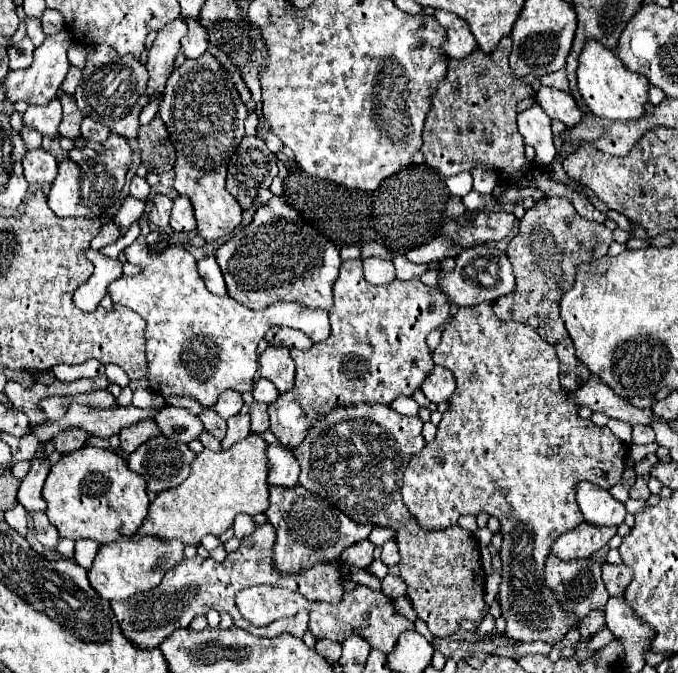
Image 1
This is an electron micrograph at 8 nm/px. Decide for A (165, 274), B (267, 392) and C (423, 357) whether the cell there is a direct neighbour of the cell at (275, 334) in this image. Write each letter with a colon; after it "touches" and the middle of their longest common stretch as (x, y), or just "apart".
A: touches (292, 328)
B: apart
C: touches (301, 349)

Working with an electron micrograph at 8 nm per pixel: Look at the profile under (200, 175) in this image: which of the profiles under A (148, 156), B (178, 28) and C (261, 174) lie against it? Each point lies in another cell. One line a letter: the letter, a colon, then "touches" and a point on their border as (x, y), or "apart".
A: touches (169, 139)
B: touches (165, 83)
C: touches (226, 175)

